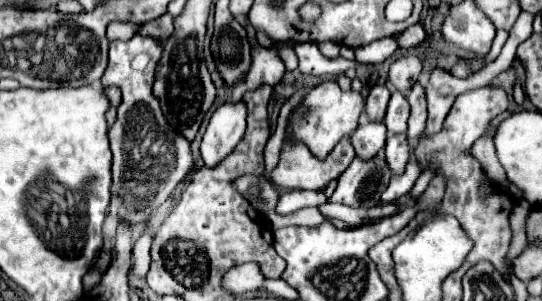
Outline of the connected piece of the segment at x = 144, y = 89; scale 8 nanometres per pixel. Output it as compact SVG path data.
M134 36L128 42L110 42L110 60L102 76L102 84L114 84L122 90L116 122L108 130L112 148L112 200L108 214L128 226L144 226L152 212L168 200L174 188L186 178L194 166L190 140L172 132L160 100L152 94L156 64L162 56L162 42L152 36Z

